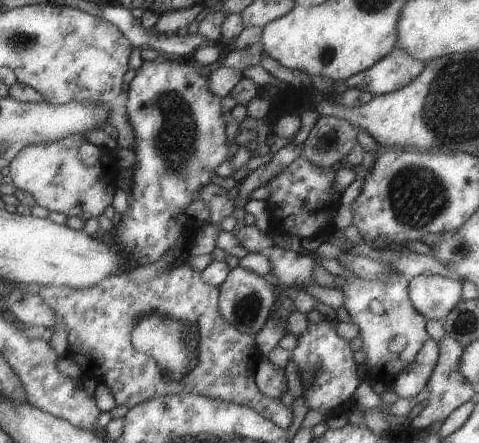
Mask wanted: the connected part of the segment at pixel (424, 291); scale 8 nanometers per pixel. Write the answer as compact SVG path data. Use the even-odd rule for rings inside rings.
M417 275L408 282L408 292L419 314L428 320L444 320L463 300L463 283L439 275Z

